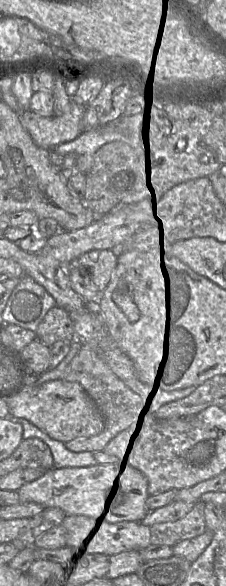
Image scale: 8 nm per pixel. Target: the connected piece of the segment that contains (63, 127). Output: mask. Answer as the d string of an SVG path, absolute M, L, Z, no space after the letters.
M71 98L68 110L60 116L42 117L32 112L30 109L21 112L19 115L23 127L29 133L34 143L40 148L53 150L62 143L76 139L84 132L84 118L86 111L87 106L77 104Z

